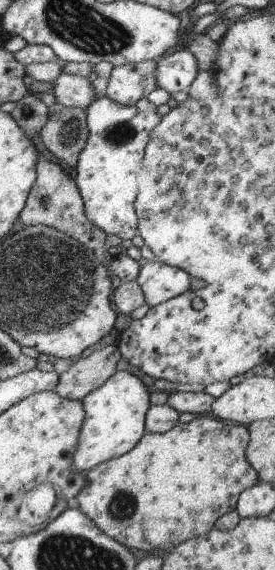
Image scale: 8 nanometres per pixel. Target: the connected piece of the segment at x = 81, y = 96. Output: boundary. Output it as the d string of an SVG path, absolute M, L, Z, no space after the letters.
M60 74L52 82L52 95L56 103L84 109L92 103L92 86L84 76Z

